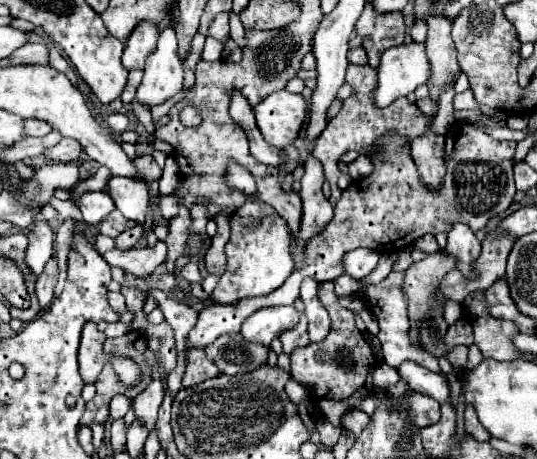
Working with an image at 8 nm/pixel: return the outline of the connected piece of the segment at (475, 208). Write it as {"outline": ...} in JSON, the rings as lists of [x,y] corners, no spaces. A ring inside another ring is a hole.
{"outline":[[[454,123],[446,135],[446,179],[442,189],[438,193],[430,193],[418,177],[416,165],[410,157],[410,149],[402,147],[402,141],[394,141],[394,149],[390,149],[390,155],[380,155],[374,161],[374,173],[370,177],[362,177],[358,187],[348,187],[342,197],[338,199],[338,205],[334,207],[334,219],[328,223],[328,227],[314,237],[306,245],[306,263],[302,269],[294,271],[282,287],[272,291],[270,295],[262,297],[246,297],[238,301],[236,305],[220,305],[212,303],[204,311],[200,311],[198,323],[188,335],[188,347],[202,347],[210,345],[214,339],[218,339],[224,333],[238,333],[242,327],[242,321],[264,307],[276,307],[276,305],[292,305],[300,297],[300,285],[306,277],[324,283],[332,281],[340,275],[344,275],[342,269],[342,257],[348,251],[354,251],[358,247],[366,249],[404,249],[410,247],[418,237],[426,233],[442,233],[450,231],[450,225],[464,223],[474,233],[484,229],[486,223],[504,213],[512,197],[516,193],[514,187],[514,149],[516,141],[494,141],[484,131],[480,131],[476,125],[470,123]]]}

